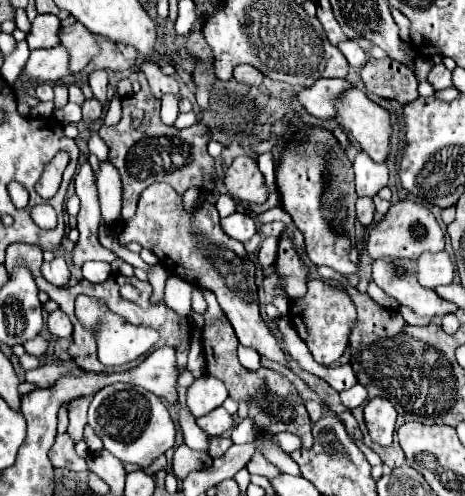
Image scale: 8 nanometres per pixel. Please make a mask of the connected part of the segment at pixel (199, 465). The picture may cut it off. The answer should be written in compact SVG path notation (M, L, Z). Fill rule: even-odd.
M185 443L175 449L173 455L173 473L178 479L185 479L191 471L199 471L212 465L213 459L208 453L193 451Z

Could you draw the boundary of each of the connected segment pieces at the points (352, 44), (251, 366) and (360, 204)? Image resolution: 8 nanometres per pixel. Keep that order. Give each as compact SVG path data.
M347 39L347 41L341 41L341 45L337 45L341 49L341 53L345 55L345 59L349 61L349 65L353 67L361 67L365 63L365 53L363 49L359 47L357 41L353 39Z
M239 345L239 361L241 361L241 365L245 367L245 369L249 369L249 371L257 371L261 365L259 365L259 353L255 351L255 349L249 349L249 347L243 347L243 345Z
M369 197L357 199L357 219L361 221L361 225L369 227L373 223L373 215L375 215L373 199L369 199Z

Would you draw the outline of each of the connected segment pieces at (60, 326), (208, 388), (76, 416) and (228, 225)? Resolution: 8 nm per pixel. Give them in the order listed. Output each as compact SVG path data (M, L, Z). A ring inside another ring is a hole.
M53 311L53 313L49 313L47 329L49 329L51 335L61 337L61 339L71 339L71 335L73 335L73 325L71 325L69 317L67 317L63 311Z
M203 375L187 389L187 407L193 417L203 417L215 407L219 407L229 397L225 383L217 377Z
M81 397L81 399L71 401L67 433L73 437L73 443L79 443L83 439L83 427L87 423L87 407L89 407L89 397Z
M233 213L229 217L223 217L221 229L229 237L233 237L235 241L241 241L241 243L245 243L247 239L251 239L257 233L257 225L255 225L253 217L247 213Z

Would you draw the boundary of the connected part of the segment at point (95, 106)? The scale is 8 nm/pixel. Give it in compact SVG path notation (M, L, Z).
M97 99L85 101L85 105L83 105L83 121L97 121L101 115L103 115L103 109L101 109L101 103Z

